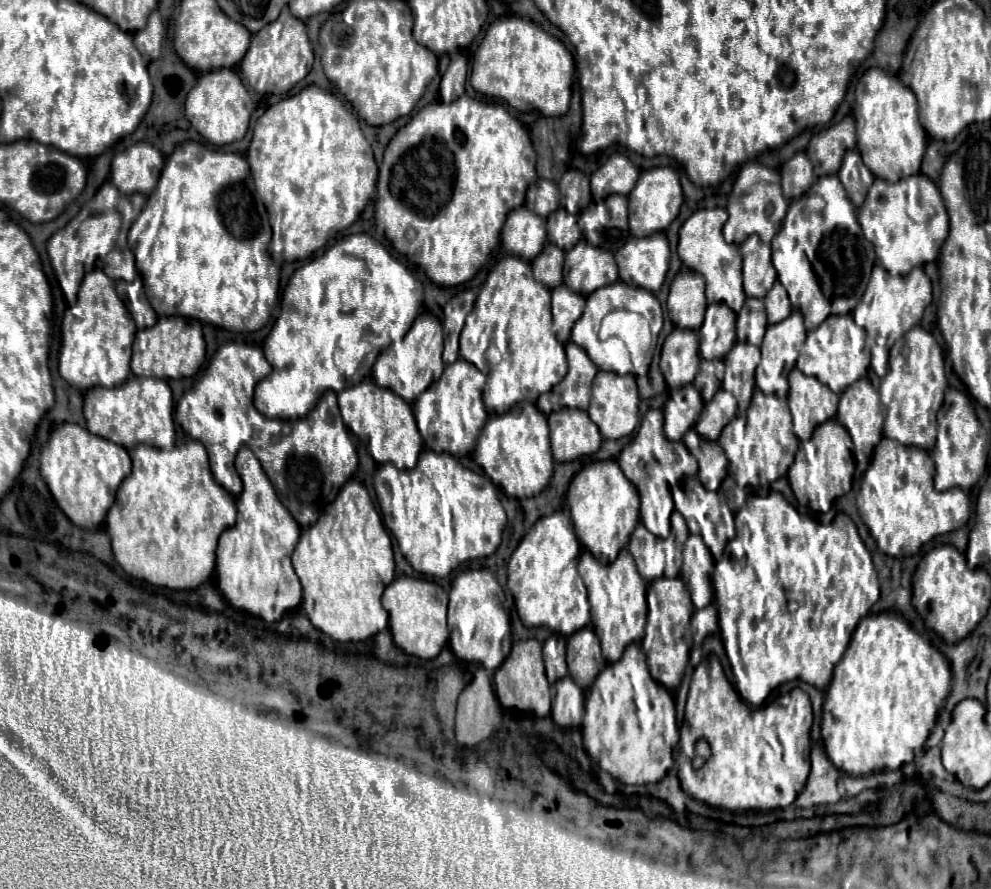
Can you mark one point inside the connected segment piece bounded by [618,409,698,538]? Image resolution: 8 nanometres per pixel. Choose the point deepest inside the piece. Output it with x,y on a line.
654,464

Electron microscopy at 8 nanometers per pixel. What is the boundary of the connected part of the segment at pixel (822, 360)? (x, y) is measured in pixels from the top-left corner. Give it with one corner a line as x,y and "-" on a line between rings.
828,316
816,330
808,332
808,340
802,346
796,368
808,376
824,382
832,392
840,394
846,386
866,376
870,368
870,358
864,352
864,328
856,326
852,316

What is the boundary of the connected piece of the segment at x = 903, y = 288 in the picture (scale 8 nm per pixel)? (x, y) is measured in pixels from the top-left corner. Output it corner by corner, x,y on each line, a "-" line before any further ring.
922,268
912,270
912,274
908,274
904,278
888,278
888,274
886,274
884,284
874,292
864,328
868,332
868,338
872,340
872,370
880,378
888,370
889,352
892,344
922,320
924,308
930,302
932,302
932,284

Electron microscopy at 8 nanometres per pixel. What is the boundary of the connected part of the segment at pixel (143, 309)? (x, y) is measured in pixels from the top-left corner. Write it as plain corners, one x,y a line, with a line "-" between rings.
141,278
132,282
119,280
115,288
127,310
130,310
130,316
134,318
138,330
152,327
156,323
157,315
146,298

